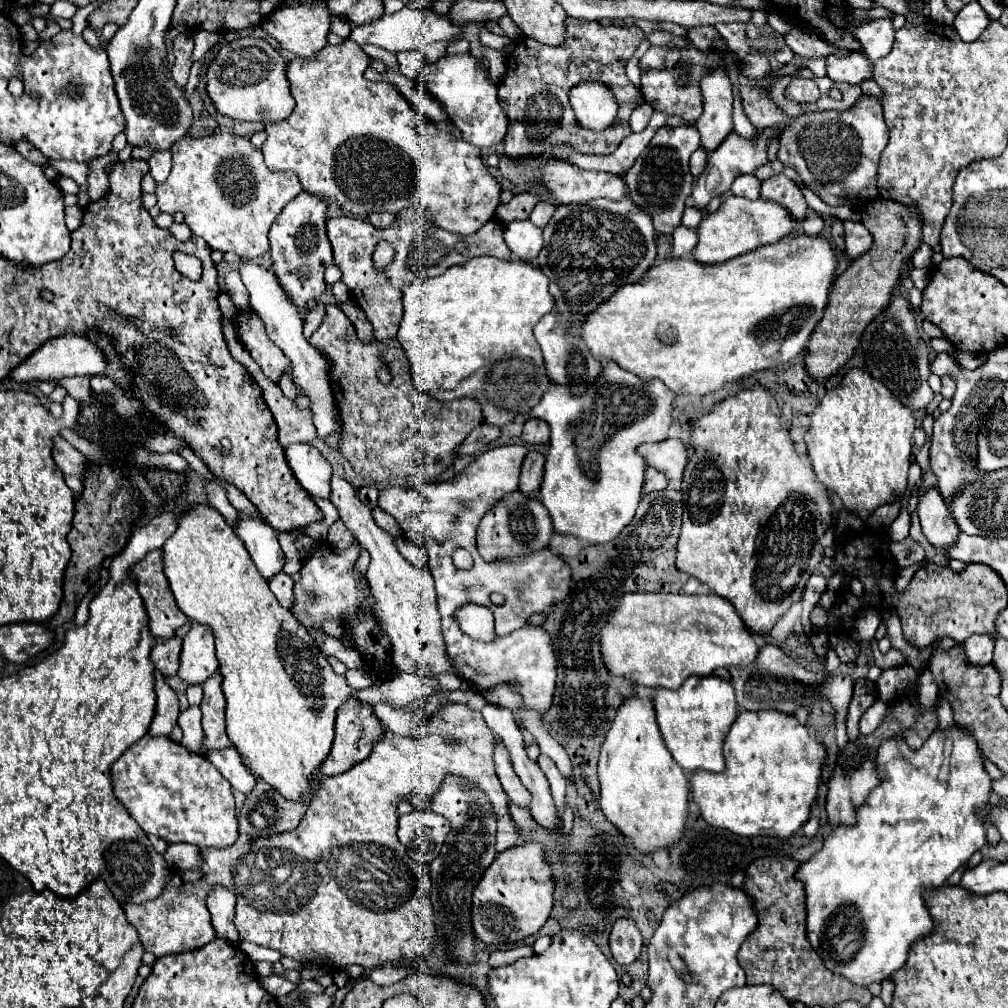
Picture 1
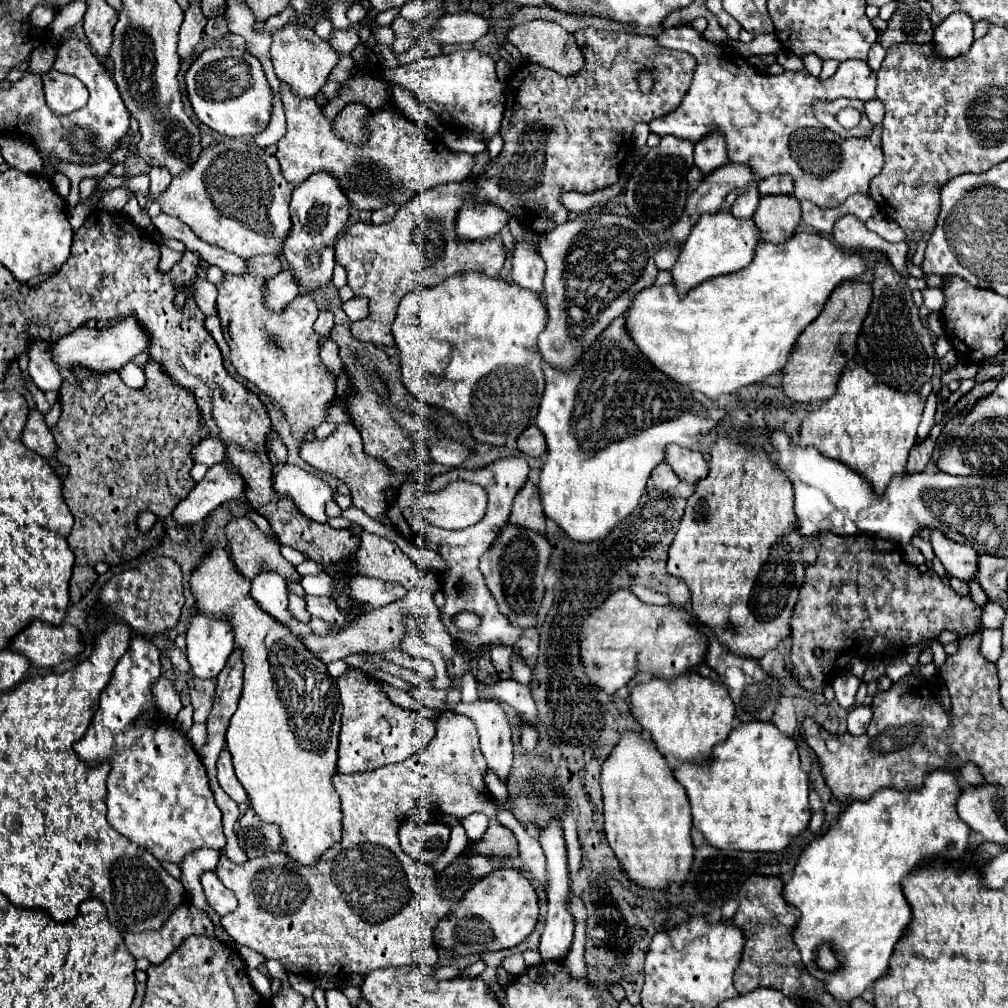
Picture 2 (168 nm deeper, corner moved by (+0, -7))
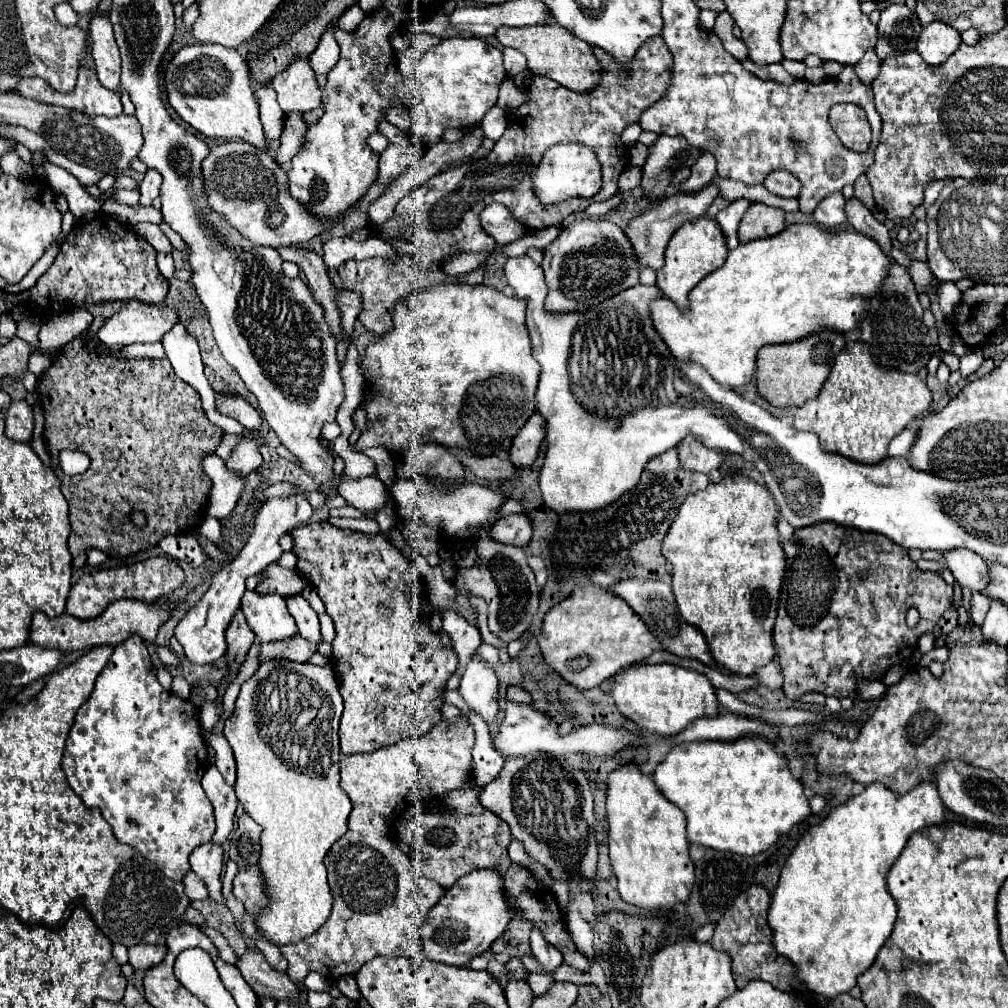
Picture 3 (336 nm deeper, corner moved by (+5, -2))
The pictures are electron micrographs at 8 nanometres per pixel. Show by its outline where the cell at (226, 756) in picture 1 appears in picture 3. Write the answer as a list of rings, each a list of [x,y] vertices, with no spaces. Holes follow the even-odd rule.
[[[211,731],[208,736],[208,743],[215,751],[213,764],[217,766],[217,770],[225,778],[225,782],[235,786],[235,758],[233,758],[233,750],[231,750],[229,742],[223,738],[223,732]]]

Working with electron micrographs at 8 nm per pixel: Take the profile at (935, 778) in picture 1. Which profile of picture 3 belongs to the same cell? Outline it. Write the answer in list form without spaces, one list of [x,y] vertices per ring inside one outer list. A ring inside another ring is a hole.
[[[873,782],[849,802],[833,808],[819,826],[813,826],[799,840],[773,894],[769,924],[773,930],[775,950],[793,962],[797,978],[811,992],[833,1000],[835,996],[849,992],[857,984],[857,976],[873,964],[897,918],[897,904],[887,892],[885,876],[905,848],[909,836],[921,828],[941,824],[945,820],[943,814],[945,806],[937,794],[937,786],[931,782],[923,782],[903,796],[891,792],[879,782]]]

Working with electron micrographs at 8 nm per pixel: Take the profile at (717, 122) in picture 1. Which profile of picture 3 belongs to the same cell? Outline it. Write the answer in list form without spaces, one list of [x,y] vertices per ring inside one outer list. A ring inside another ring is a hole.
[[[703,152],[699,156],[699,160],[691,166],[691,176],[679,186],[679,192],[685,192],[685,194],[699,192],[699,190],[703,190],[705,186],[711,184],[715,174],[717,174],[717,160],[715,160],[715,156]]]

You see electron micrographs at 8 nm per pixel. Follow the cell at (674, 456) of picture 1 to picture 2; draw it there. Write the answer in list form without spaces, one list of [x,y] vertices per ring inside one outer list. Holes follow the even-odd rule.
[[[676,443],[668,445],[664,463],[668,463],[682,481],[692,483],[692,485],[708,475],[708,463],[702,457],[702,453],[690,451],[690,449],[680,447]]]

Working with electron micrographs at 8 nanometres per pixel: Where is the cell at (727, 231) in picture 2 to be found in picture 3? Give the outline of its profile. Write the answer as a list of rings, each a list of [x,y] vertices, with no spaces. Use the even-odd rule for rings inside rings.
[[[699,218],[695,222],[687,222],[683,224],[675,236],[669,240],[669,246],[665,250],[665,266],[657,272],[657,286],[661,288],[661,292],[675,302],[677,308],[687,308],[689,306],[689,298],[687,294],[711,272],[715,272],[717,268],[723,266],[725,258],[727,258],[727,246],[725,246],[725,238],[721,234],[721,228],[715,220],[709,218]]]

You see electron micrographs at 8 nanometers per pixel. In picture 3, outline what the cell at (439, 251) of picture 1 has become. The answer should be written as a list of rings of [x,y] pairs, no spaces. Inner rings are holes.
[[[661,36],[647,40],[635,54],[631,62],[631,72],[627,78],[621,78],[619,64],[601,48],[593,48],[597,60],[603,66],[601,84],[587,92],[577,94],[563,88],[551,78],[535,76],[529,92],[533,98],[509,112],[509,126],[505,134],[497,140],[495,148],[481,160],[467,162],[455,168],[447,168],[433,176],[431,180],[413,188],[403,196],[395,208],[395,218],[387,220],[381,230],[373,230],[393,248],[397,248],[397,258],[369,258],[369,260],[347,260],[337,268],[345,290],[359,292],[363,300],[363,310],[359,322],[383,336],[393,328],[393,310],[395,304],[407,298],[413,292],[423,292],[439,284],[481,284],[485,268],[479,266],[465,276],[449,276],[441,272],[441,258],[461,254],[461,252],[487,252],[495,250],[495,240],[481,228],[479,212],[499,202],[511,210],[517,220],[523,220],[533,230],[549,228],[557,222],[563,222],[569,214],[585,210],[591,202],[605,202],[617,192],[617,178],[627,166],[627,148],[621,144],[621,132],[639,120],[641,112],[655,104],[667,90],[671,82],[673,56],[667,50]],[[559,142],[581,142],[597,152],[597,158],[603,168],[603,186],[599,194],[591,200],[565,200],[561,204],[543,206],[535,200],[531,188],[531,176],[539,166],[543,152]],[[399,234],[399,238],[389,238]],[[411,252],[411,254],[409,254]],[[417,252],[417,254],[413,254]]]

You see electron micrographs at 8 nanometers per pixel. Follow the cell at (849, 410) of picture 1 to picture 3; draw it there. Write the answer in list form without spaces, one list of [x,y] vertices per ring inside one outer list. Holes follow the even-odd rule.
[[[857,340],[857,342],[847,342],[845,350],[835,358],[831,374],[829,374],[827,382],[823,384],[823,390],[819,392],[819,396],[815,400],[807,400],[801,408],[797,408],[793,426],[797,430],[815,432],[821,440],[821,448],[827,452],[843,454],[845,458],[855,460],[855,462],[877,464],[879,460],[885,458],[891,438],[895,438],[911,422],[925,416],[929,406],[931,406],[931,392],[919,374],[905,374],[899,370],[881,368],[873,360],[869,346],[863,344],[861,340]]]

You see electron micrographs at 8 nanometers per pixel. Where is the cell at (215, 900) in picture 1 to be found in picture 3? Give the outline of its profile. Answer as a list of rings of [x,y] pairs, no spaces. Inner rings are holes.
[[[215,842],[201,844],[199,848],[195,848],[195,852],[191,852],[189,862],[191,862],[191,870],[205,880],[209,896],[215,902],[225,904],[225,898],[221,894],[221,878],[219,878],[223,868],[223,848]]]

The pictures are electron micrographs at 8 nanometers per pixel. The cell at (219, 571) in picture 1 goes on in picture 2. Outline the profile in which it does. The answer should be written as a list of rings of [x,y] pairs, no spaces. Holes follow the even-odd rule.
[[[216,543],[210,551],[206,551],[198,567],[192,571],[188,585],[194,595],[196,611],[212,619],[230,621],[234,627],[236,647],[242,651],[244,687],[238,709],[232,715],[230,727],[226,731],[226,747],[232,753],[236,777],[244,785],[250,805],[258,817],[262,821],[280,825],[280,833],[284,837],[282,849],[298,863],[312,865],[340,839],[340,799],[330,785],[330,779],[336,773],[342,717],[338,687],[330,677],[326,663],[320,661],[306,645],[302,645],[300,637],[292,637],[292,633],[288,633],[280,621],[272,621],[272,617],[268,617],[268,613],[264,613],[264,609],[252,601],[250,581],[236,569],[232,553],[226,547]]]

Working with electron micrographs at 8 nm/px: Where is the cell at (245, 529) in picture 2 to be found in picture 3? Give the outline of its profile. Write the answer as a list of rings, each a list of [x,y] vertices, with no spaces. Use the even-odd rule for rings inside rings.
[[[269,564],[265,568],[267,578],[257,584],[257,594],[279,594],[283,598],[297,596],[307,586],[307,580],[297,570],[287,570],[277,564]]]

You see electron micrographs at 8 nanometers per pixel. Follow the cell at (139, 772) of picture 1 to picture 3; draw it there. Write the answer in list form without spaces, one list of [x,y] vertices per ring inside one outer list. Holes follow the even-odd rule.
[[[129,636],[125,642],[121,642],[119,646],[115,646],[111,658],[107,660],[107,666],[101,670],[101,674],[97,676],[95,688],[91,692],[91,696],[87,698],[87,702],[77,710],[73,728],[69,730],[69,738],[67,738],[67,746],[65,746],[65,754],[61,760],[61,768],[65,772],[65,778],[69,782],[69,786],[73,788],[73,792],[83,800],[83,804],[87,808],[99,808],[103,818],[109,822],[109,826],[113,828],[115,838],[121,844],[133,846],[139,854],[143,854],[147,860],[151,860],[167,878],[171,880],[179,880],[183,882],[185,874],[191,870],[189,868],[189,854],[199,846],[211,840],[213,832],[215,832],[215,816],[213,816],[213,808],[209,798],[205,796],[203,788],[201,788],[201,778],[209,768],[209,756],[207,756],[207,746],[201,734],[201,722],[199,722],[199,710],[191,700],[181,700],[179,696],[175,696],[173,692],[165,690],[159,680],[155,678],[155,674],[151,672],[151,662],[149,662],[149,652],[145,642],[139,636]]]

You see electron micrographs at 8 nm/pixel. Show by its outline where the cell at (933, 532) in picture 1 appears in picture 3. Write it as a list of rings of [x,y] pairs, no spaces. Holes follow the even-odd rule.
[[[965,548],[959,550],[951,550],[945,552],[945,564],[951,570],[951,574],[955,576],[955,580],[963,586],[963,588],[971,588],[977,592],[985,592],[987,584],[989,584],[989,566],[983,562],[983,558],[979,558],[975,552],[967,552]]]

